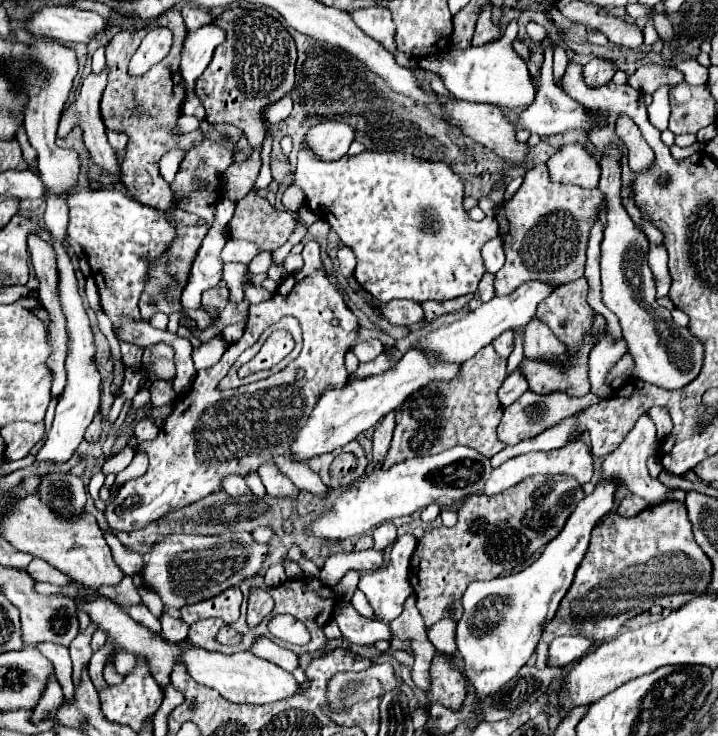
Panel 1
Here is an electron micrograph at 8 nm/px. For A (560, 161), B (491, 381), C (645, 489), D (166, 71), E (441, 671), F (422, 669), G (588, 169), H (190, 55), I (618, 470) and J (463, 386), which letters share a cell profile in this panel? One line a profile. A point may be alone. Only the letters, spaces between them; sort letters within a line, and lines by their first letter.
A G
B J
C I
D
E
F
H

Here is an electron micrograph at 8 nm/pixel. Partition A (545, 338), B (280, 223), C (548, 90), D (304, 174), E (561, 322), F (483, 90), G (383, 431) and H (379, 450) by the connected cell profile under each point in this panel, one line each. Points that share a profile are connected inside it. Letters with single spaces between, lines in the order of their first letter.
A
B
C
D
E
F
G H

